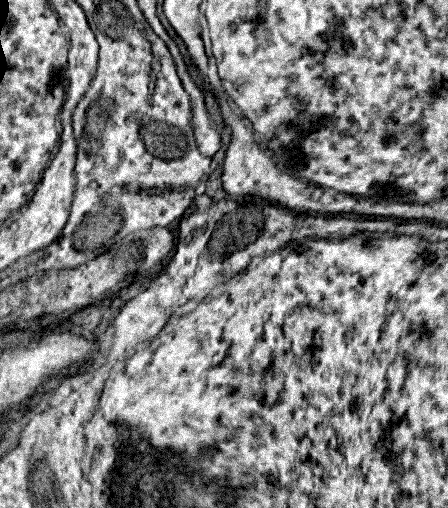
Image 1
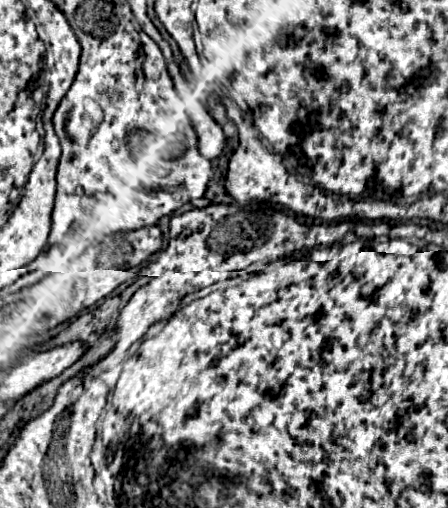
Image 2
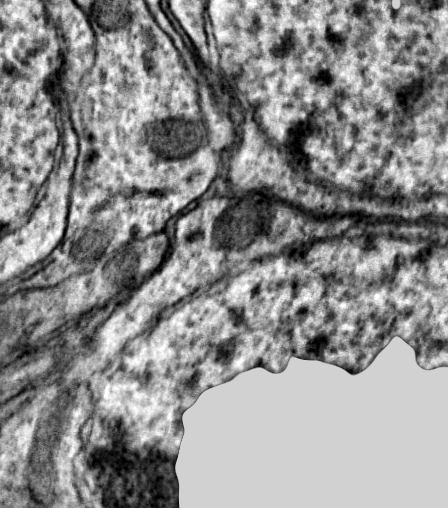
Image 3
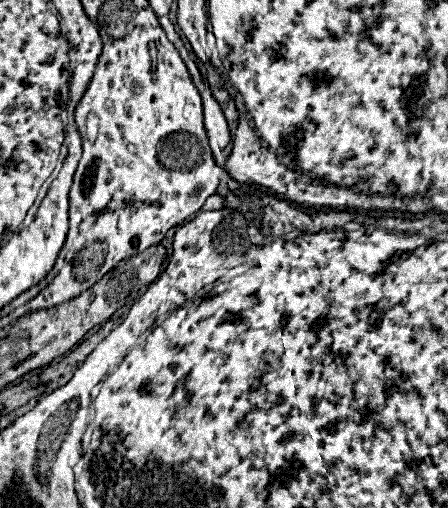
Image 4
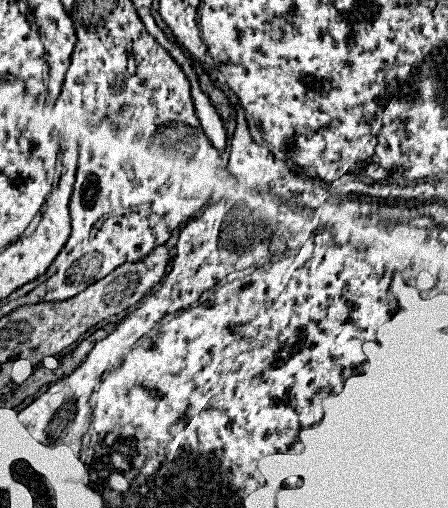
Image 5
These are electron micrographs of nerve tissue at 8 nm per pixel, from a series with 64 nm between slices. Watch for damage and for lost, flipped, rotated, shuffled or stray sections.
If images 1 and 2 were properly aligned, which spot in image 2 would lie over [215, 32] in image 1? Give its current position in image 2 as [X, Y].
[205, 33]

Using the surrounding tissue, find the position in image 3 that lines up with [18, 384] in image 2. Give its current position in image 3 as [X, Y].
[5, 388]

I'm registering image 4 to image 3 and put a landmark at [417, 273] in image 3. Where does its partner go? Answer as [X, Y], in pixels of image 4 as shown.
[413, 267]

